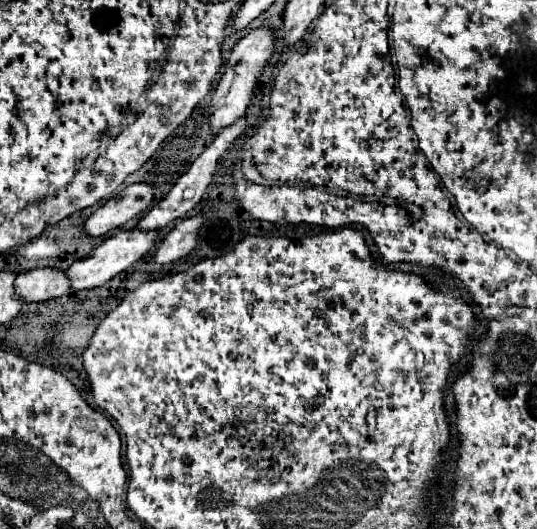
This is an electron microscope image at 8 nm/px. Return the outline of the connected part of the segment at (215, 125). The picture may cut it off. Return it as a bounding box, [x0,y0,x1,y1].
[209,27,275,137]

